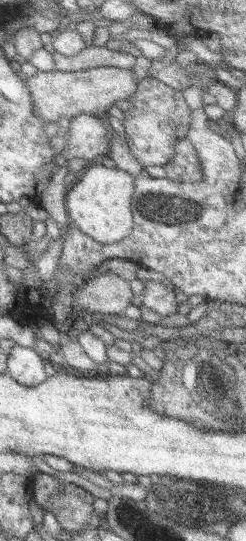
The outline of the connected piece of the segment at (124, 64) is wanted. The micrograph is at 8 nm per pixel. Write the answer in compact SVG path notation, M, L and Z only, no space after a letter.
M86 45L77 55L67 57L53 50L52 57L55 63L54 71L79 72L95 67L117 67L125 70L134 70L135 56L121 52L118 49L109 50L105 46Z

